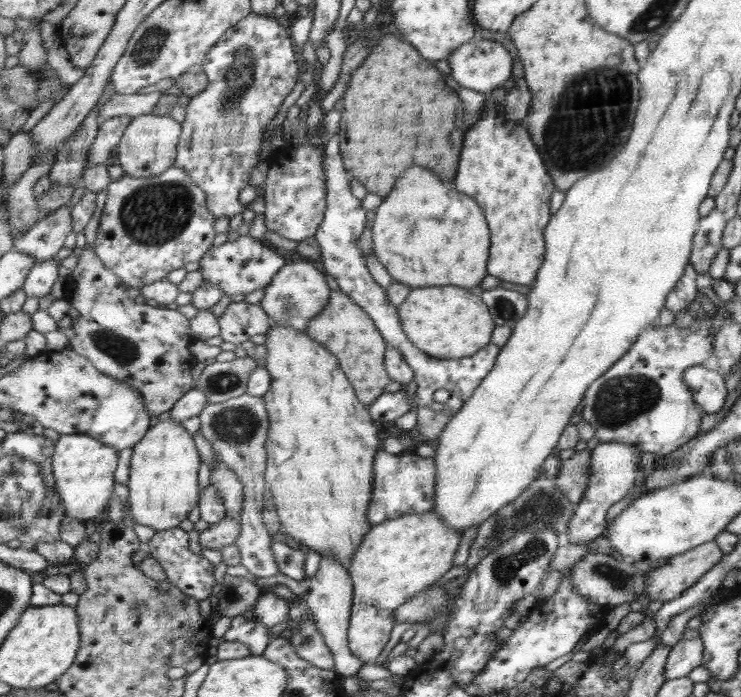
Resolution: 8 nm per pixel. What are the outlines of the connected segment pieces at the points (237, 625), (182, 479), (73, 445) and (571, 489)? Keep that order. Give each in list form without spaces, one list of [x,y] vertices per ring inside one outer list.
[[[238,615],[232,618],[230,628],[226,630],[223,637],[226,641],[246,644],[252,655],[260,656],[270,641],[268,635],[268,628],[257,617],[246,619]]]
[[[170,418],[160,421],[150,429],[144,440],[134,446],[131,462],[129,487],[131,488],[129,510],[134,516],[137,524],[156,528],[158,531],[171,530],[179,527],[180,522],[188,518],[188,512],[198,507],[198,466],[200,456],[196,452],[194,440],[190,432],[181,423]]]
[[[89,434],[61,435],[54,455],[54,472],[57,476],[57,490],[64,499],[67,514],[83,521],[106,513],[110,498],[116,493],[116,470],[120,450],[94,438]]]
[[[588,449],[576,451],[571,458],[561,461],[559,473],[554,478],[556,489],[560,489],[572,503],[580,503],[590,480],[590,460]]]

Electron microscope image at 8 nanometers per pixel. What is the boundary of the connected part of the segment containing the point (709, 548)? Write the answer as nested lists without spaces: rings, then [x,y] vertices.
[[[715,541],[672,557],[663,566],[646,573],[646,596],[650,602],[678,598],[700,581],[724,556]]]

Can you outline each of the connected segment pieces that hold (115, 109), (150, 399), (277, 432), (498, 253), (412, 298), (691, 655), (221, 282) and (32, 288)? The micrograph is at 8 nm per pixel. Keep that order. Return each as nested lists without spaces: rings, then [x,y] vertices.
[[[154,91],[148,94],[116,94],[100,112],[100,124],[114,117],[136,117],[152,113],[158,102],[161,101],[163,91]]]
[[[94,246],[84,248],[83,255],[79,258],[79,265],[72,277],[74,284],[70,288],[70,296],[66,297],[69,298],[72,307],[80,312],[80,316],[73,320],[72,327],[76,336],[70,340],[70,347],[90,358],[90,361],[103,374],[141,390],[150,414],[160,416],[164,412],[171,412],[178,401],[196,385],[192,369],[198,361],[188,350],[192,332],[188,328],[186,317],[178,310],[150,306],[146,302],[147,298],[143,290],[126,285],[116,272],[107,268],[95,252]]]
[[[272,323],[269,332],[265,333],[266,343],[266,364],[265,370],[270,374],[271,381],[268,391],[263,394],[265,407],[269,416],[269,430],[265,444],[266,451],[266,470],[264,478],[266,481],[266,491],[275,504],[277,516],[281,526],[289,536],[291,543],[304,544],[309,549],[314,549],[324,558],[324,555],[332,555],[340,561],[342,567],[350,567],[353,564],[353,557],[357,554],[358,548],[361,548],[362,541],[365,540],[366,533],[370,532],[373,524],[369,522],[368,507],[370,500],[373,500],[373,489],[375,488],[375,460],[380,448],[378,432],[376,426],[370,420],[369,408],[361,399],[354,394],[352,384],[346,380],[344,372],[340,369],[340,364],[333,351],[329,351],[317,340],[310,338],[305,331],[299,331],[284,323]]]
[[[488,98],[482,110],[482,118],[472,124],[470,134],[466,134],[462,149],[462,166],[458,166],[458,178],[454,184],[462,194],[470,194],[482,202],[482,210],[486,210],[486,222],[490,226],[490,264],[488,274],[499,277],[517,285],[532,286],[536,274],[544,262],[544,226],[550,220],[550,196],[554,192],[553,177],[549,174],[548,167],[544,166],[543,158],[538,154],[538,149],[527,132],[523,122],[506,119],[505,106],[498,106],[494,100]]]
[[[454,285],[415,288],[397,311],[409,341],[435,358],[461,359],[477,353],[490,344],[496,327],[481,294]]]
[[[698,636],[690,640],[681,638],[666,661],[665,680],[686,677],[702,664],[705,642]]]
[[[240,236],[234,242],[227,241],[225,244],[216,246],[198,262],[203,282],[208,282],[219,290],[223,295],[248,295],[256,290],[266,289],[269,282],[284,268],[286,260],[272,248],[264,246],[261,240],[252,236]]]
[[[64,248],[57,256],[39,262],[25,282],[24,291],[30,297],[41,298],[50,295],[56,280],[60,278],[60,265],[63,259],[74,256],[72,248]]]

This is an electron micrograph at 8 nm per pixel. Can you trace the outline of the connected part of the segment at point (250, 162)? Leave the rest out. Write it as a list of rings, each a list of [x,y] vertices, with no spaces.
[[[254,12],[244,20],[238,21],[237,25],[205,54],[201,65],[208,75],[208,86],[199,95],[192,96],[185,108],[177,165],[185,167],[189,171],[190,178],[206,191],[208,207],[213,211],[214,217],[232,218],[250,206],[240,202],[240,191],[253,184],[250,172],[258,162],[256,154],[260,152],[262,134],[266,130],[266,124],[276,116],[286,96],[298,84],[300,66],[296,62],[288,30],[278,20],[274,20],[274,16]]]

